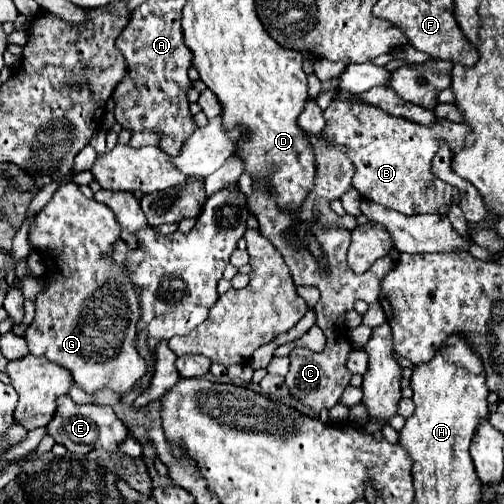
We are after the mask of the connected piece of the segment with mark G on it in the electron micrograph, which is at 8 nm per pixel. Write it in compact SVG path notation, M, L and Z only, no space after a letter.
M76 183L60 185L44 209L34 217L30 227L30 241L46 265L46 285L36 297L36 315L28 325L24 339L32 355L46 357L52 363L68 369L74 381L92 395L104 387L124 395L146 373L146 363L134 347L136 325L140 321L140 289L132 283L128 267L112 261L114 245L120 235L122 227L112 209L96 199L84 197Z

